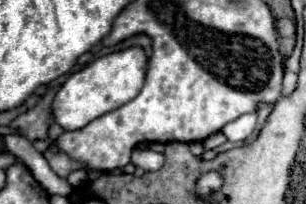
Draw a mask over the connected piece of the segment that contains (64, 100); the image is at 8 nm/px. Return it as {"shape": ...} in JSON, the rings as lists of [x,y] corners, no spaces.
{"shape":[[[129,47],[117,53],[109,53],[105,57],[95,59],[87,67],[77,73],[71,73],[63,87],[57,91],[53,101],[53,121],[61,125],[65,131],[83,129],[93,119],[119,109],[137,97],[143,87],[147,71],[147,57],[141,47]]]}

